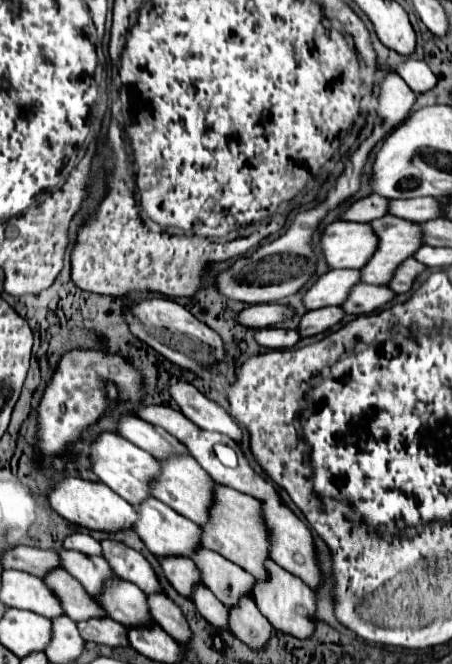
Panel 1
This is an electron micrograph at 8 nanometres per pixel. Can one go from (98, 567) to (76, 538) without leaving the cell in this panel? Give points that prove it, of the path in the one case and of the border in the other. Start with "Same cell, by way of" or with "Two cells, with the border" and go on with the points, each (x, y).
Two cells, with the border (63, 548), (73, 551), (80, 551), (85, 555), (103, 556)

